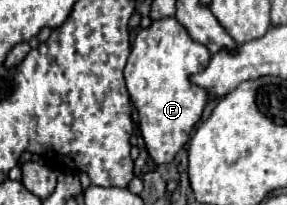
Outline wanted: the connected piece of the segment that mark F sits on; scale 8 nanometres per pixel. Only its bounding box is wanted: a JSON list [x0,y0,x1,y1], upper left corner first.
[124,17,210,165]

